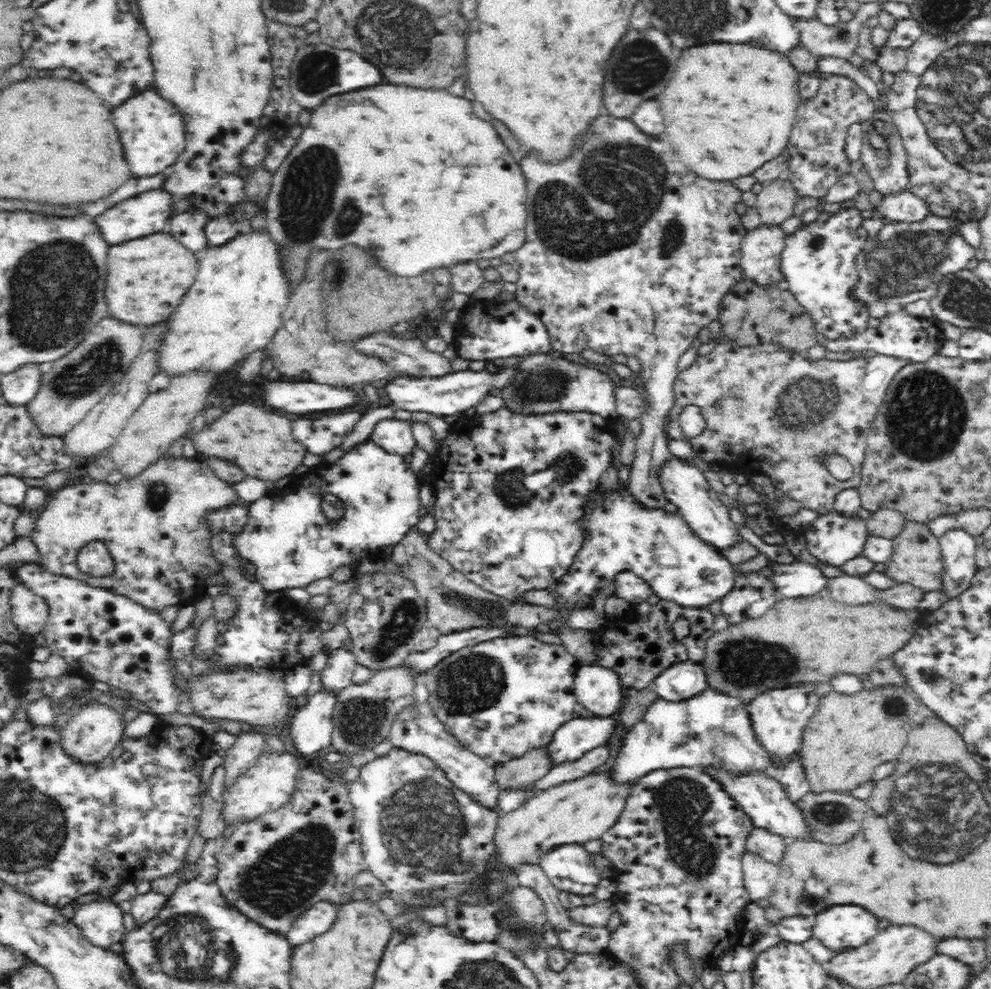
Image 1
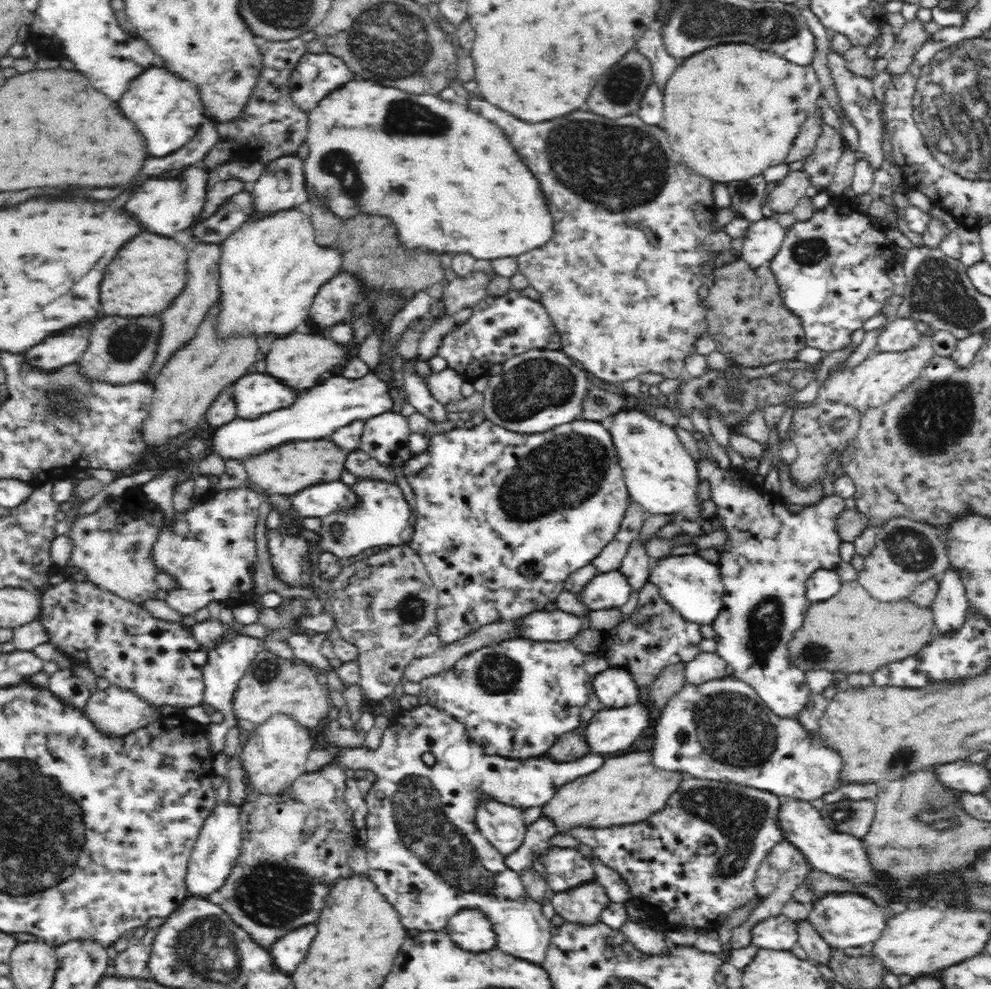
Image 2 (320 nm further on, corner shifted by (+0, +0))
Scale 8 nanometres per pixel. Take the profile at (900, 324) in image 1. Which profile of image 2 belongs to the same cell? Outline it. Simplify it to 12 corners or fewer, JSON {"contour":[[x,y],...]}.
{"contour":[[914,319],[884,320],[877,344],[884,352],[918,346]]}

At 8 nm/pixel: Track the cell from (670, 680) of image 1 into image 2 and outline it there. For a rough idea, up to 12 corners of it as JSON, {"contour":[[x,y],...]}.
{"contour":[[702,652],[685,663],[685,684],[724,677],[725,660]]}

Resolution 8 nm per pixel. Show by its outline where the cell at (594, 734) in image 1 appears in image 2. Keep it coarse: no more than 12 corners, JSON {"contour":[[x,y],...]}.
{"contour":[[646,706],[586,714],[585,744],[614,754],[648,727]]}

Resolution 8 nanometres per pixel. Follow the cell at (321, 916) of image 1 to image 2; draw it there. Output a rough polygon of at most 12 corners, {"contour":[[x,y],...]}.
{"contour":[[316,924],[300,926],[271,944],[281,970],[306,958]]}

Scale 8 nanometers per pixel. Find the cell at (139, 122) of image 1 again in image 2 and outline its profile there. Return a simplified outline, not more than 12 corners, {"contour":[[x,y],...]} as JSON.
{"contour":[[146,70],[118,100],[148,154],[182,148],[207,120],[196,87]]}

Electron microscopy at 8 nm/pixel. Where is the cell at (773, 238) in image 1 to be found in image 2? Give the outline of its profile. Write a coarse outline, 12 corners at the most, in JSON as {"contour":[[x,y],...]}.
{"contour":[[773,218],[754,222],[739,258],[753,269],[769,265],[787,228]]}

